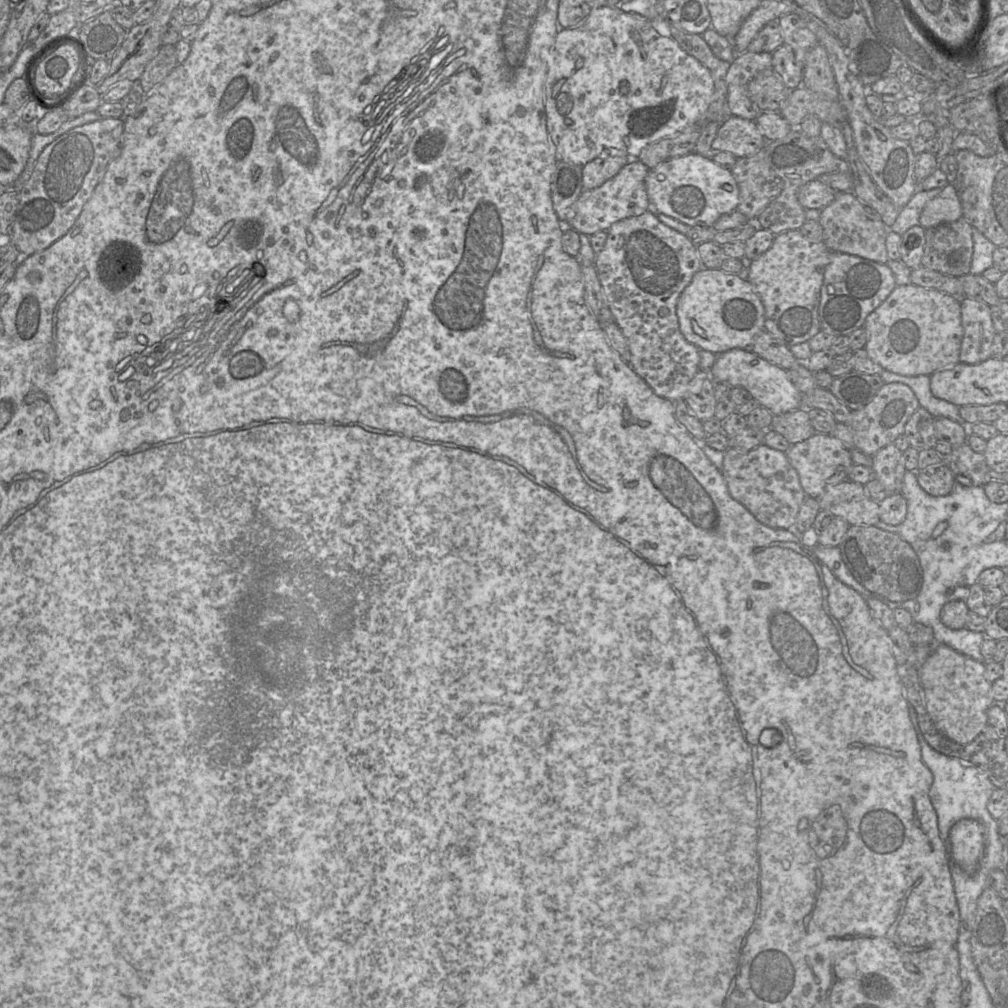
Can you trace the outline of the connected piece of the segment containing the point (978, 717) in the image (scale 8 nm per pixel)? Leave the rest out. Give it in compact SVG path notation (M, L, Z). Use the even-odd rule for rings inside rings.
M946 644L932 646L932 652L919 670L927 711L936 728L955 743L971 743L988 725L987 711L995 701L992 696L992 683L986 679L985 672L985 662L976 661Z

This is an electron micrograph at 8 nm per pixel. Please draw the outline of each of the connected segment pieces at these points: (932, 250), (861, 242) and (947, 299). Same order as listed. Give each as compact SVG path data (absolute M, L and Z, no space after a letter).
M964 216L927 228L922 266L955 277L970 273L974 249L972 228Z
M836 192L832 203L821 210L819 223L823 227L823 241L832 252L855 255L882 264L889 261L886 237L890 228L873 208L863 203L853 192Z
M912 283L896 286L865 320L868 356L885 370L905 376L931 376L960 362L964 335L960 298Z

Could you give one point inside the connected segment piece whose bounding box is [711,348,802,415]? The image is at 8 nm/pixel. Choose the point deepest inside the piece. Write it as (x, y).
(769, 384)

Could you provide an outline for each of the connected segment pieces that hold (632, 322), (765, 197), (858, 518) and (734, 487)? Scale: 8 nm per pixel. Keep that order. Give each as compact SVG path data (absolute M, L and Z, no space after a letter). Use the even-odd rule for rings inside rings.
M649 209L639 216L620 220L611 225L611 227L606 232L607 240L605 242L604 248L599 253L595 254L594 265L598 273L598 278L600 280L603 294L611 313L613 314L614 322L619 326L623 335L627 339L630 351L630 358L627 364L630 366L632 371L637 376L639 376L659 397L670 402L684 400L686 399L690 387L693 386L694 380L700 373L700 350L693 344L689 343L680 331L677 317L677 302L683 290L692 281L694 275L703 268L697 248L686 235L663 224L657 218L657 213L653 209Z
M765 147L752 156L737 158L731 172L739 188L737 211L748 219L757 219L784 188L766 161Z
M850 479L826 486L816 498L822 510L830 511L850 525L871 526L880 520L880 503L869 496L863 484Z
M764 443L754 449L729 447L725 451L721 472L730 495L742 503L758 521L775 529L788 529L795 525L806 493L786 452L773 449Z

